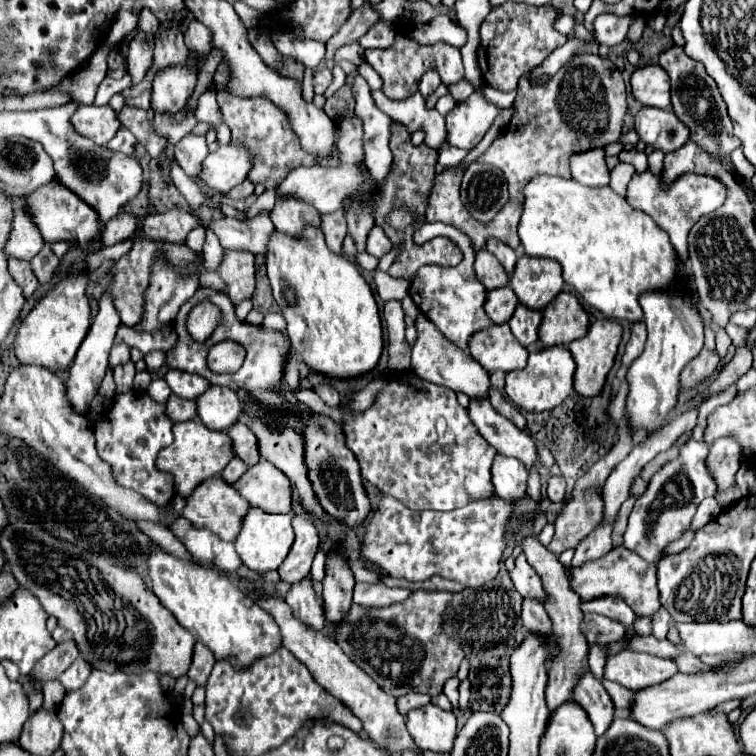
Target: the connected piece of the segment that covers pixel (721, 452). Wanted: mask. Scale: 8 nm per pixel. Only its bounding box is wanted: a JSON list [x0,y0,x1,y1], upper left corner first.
[707,436,741,490]

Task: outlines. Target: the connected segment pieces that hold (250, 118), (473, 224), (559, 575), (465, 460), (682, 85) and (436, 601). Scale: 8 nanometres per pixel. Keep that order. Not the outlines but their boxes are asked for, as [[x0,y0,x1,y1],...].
[[215,62,339,188],[425,54,627,250],[523,538,587,712],[339,370,497,510],[659,46,739,156],[333,590,465,698]]

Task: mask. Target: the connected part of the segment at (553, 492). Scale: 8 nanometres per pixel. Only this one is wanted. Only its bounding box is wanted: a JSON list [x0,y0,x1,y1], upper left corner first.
[547,476,565,502]

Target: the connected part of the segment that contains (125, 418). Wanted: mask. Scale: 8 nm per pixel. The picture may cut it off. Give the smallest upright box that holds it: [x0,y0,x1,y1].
[93,390,173,508]

